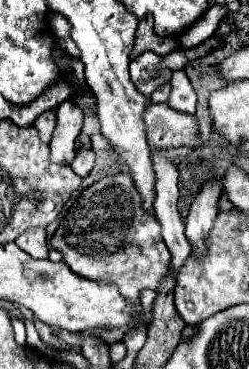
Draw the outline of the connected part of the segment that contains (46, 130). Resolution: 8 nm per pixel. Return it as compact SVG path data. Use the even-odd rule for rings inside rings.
M50 109L50 111L44 111L36 121L34 121L34 127L38 129L40 137L44 143L50 141L52 137L52 131L54 131L54 123L56 123L56 113Z

